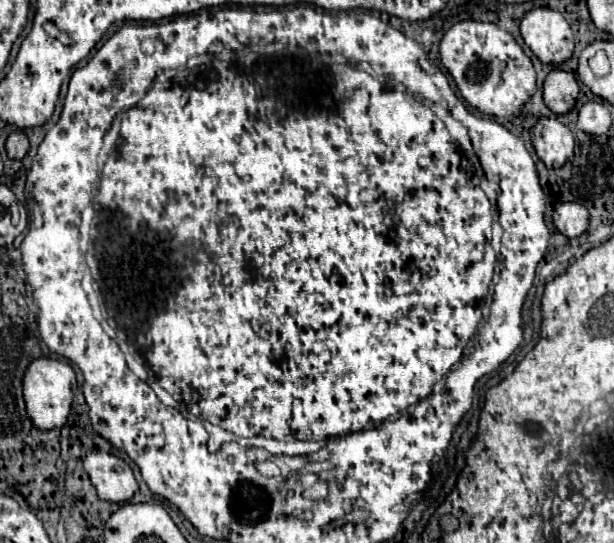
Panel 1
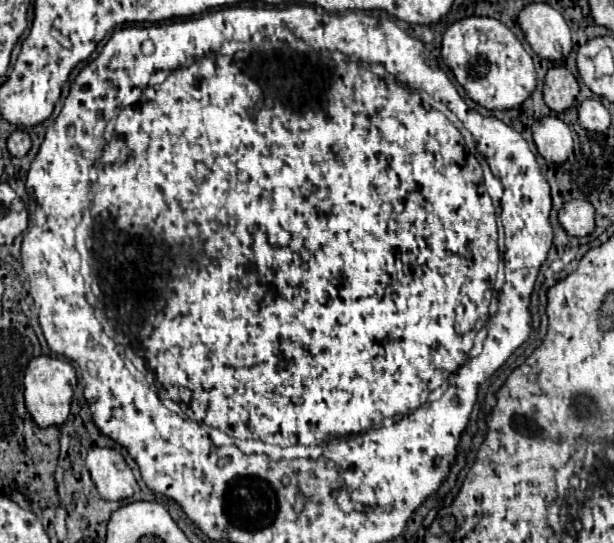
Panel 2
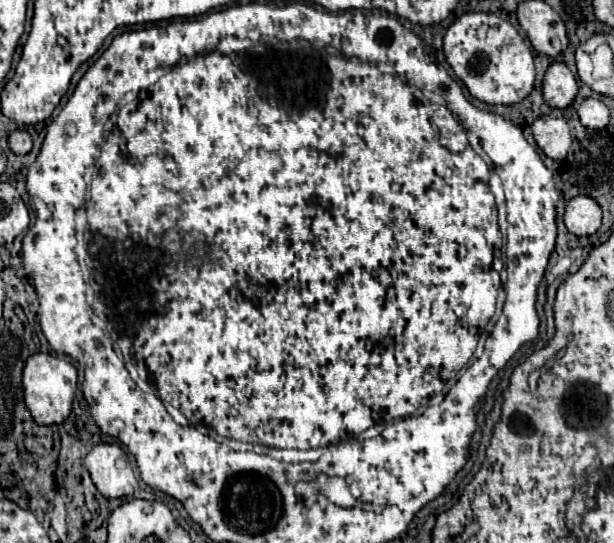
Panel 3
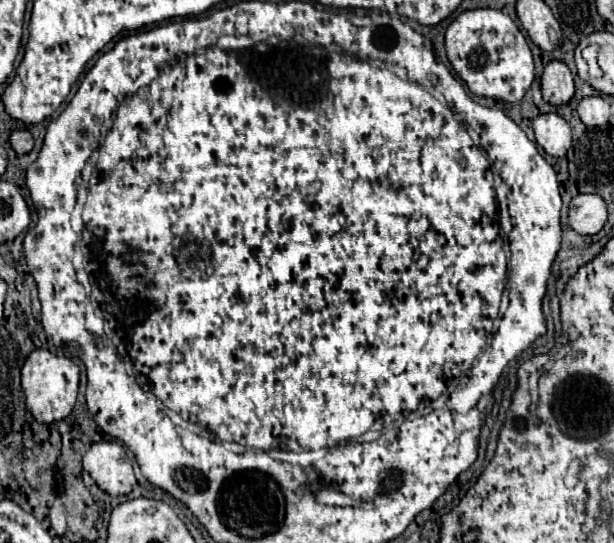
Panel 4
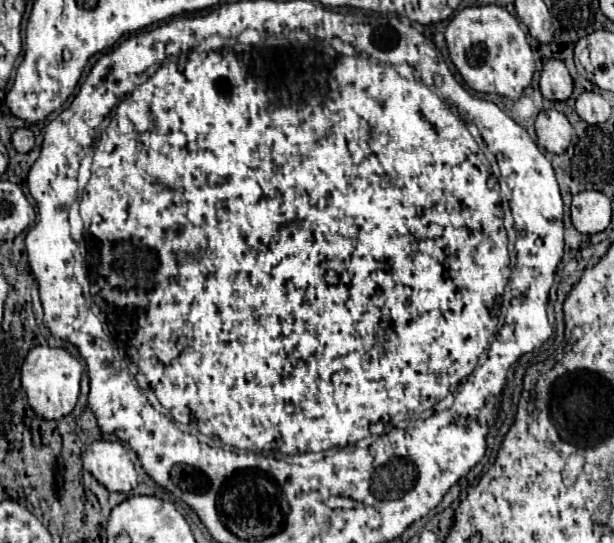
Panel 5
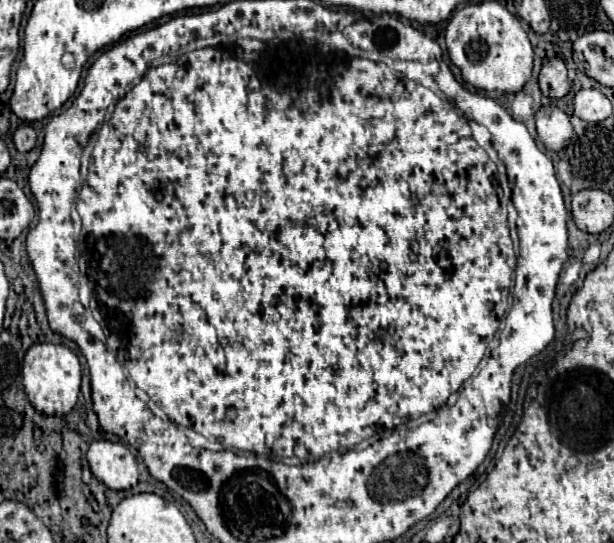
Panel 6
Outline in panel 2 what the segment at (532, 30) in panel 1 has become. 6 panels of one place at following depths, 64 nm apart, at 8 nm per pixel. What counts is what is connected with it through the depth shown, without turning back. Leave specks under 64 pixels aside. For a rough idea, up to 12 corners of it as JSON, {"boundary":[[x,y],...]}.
{"boundary":[[530,4],[518,24],[530,48],[560,62],[570,28],[548,4]]}

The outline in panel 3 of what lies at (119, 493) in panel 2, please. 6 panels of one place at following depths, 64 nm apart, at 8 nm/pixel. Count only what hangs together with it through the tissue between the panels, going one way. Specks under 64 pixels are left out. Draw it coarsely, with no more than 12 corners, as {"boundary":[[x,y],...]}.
{"boundary":[[98,444],[84,458],[98,492],[110,500],[138,488],[118,444]]}

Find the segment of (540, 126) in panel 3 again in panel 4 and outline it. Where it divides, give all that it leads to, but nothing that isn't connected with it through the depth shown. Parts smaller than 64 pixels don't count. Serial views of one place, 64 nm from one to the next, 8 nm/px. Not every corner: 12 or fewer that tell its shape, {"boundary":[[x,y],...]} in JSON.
{"boundary":[[540,114],[534,124],[538,146],[554,158],[572,146],[568,122]]}

